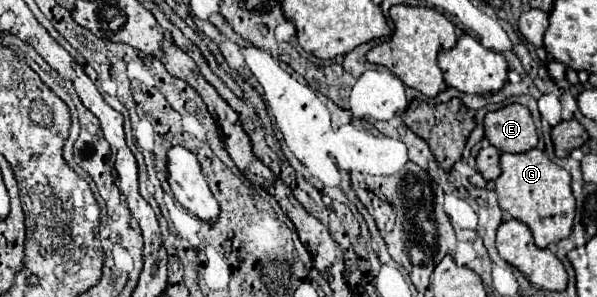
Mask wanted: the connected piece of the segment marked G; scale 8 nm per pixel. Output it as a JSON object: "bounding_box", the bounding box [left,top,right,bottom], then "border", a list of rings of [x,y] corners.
{"bounding_box":[496,148,576,248],"border":[[[538,148],[520,154],[502,154],[500,168],[502,174],[496,180],[500,208],[530,226],[536,246],[546,248],[550,242],[558,242],[572,232],[576,200],[570,190],[570,174],[564,168],[550,162]]]}

